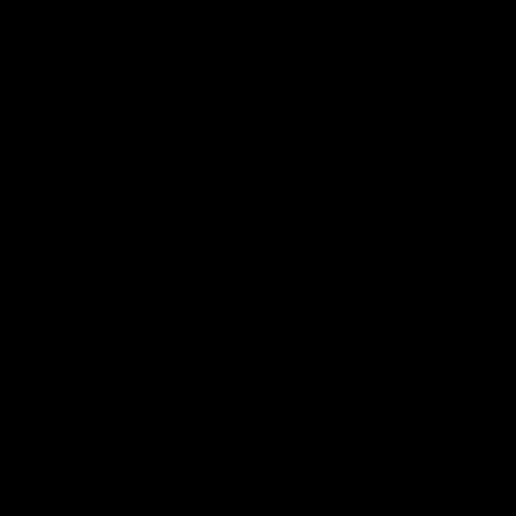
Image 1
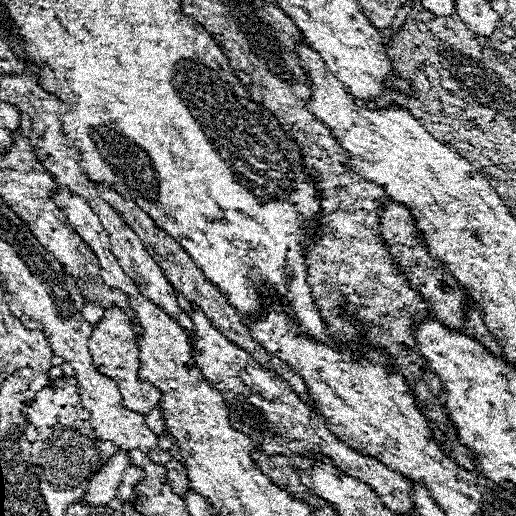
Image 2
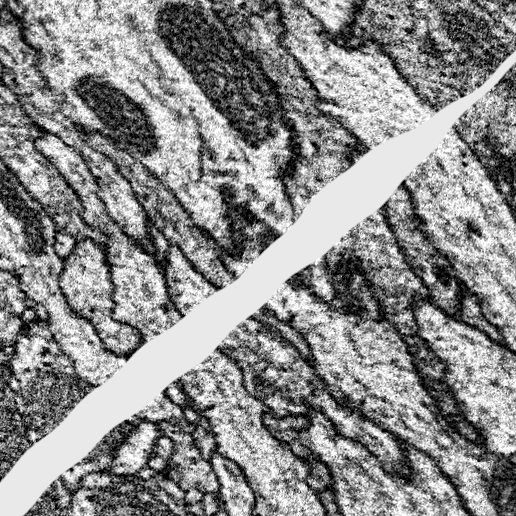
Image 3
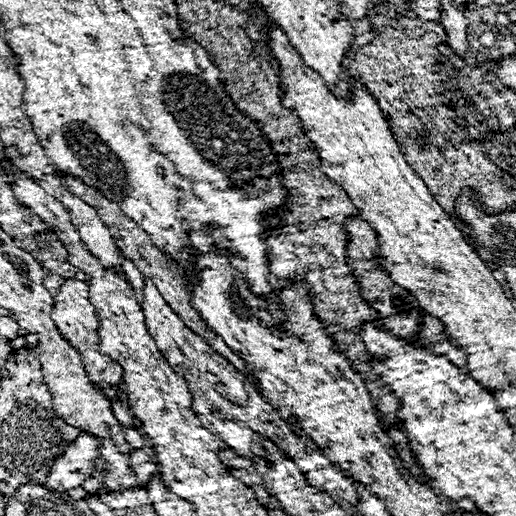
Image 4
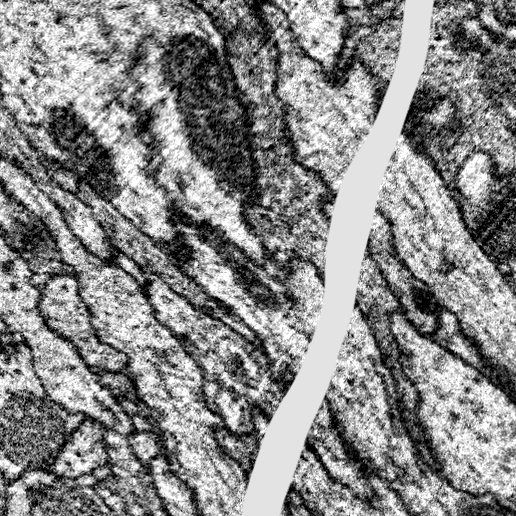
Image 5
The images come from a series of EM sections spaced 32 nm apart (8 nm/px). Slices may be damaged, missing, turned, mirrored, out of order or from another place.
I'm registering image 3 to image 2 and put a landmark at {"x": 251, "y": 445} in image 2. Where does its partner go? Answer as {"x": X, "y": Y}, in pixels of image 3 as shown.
{"x": 264, "y": 411}

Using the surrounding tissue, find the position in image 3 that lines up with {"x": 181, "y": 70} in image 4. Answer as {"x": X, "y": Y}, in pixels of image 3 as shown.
{"x": 175, "y": 2}

